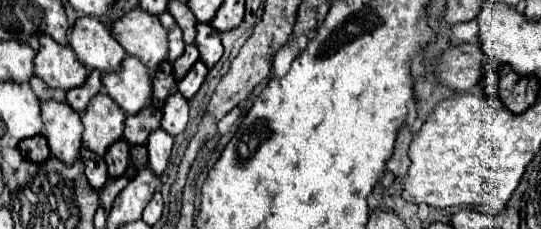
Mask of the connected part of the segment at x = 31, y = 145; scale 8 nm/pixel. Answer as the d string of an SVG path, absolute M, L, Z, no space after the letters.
M32 136L32 138L26 138L18 144L18 150L20 154L34 162L34 164L40 164L40 162L46 162L50 158L50 150L48 150L48 144L46 144L46 138L44 136Z

